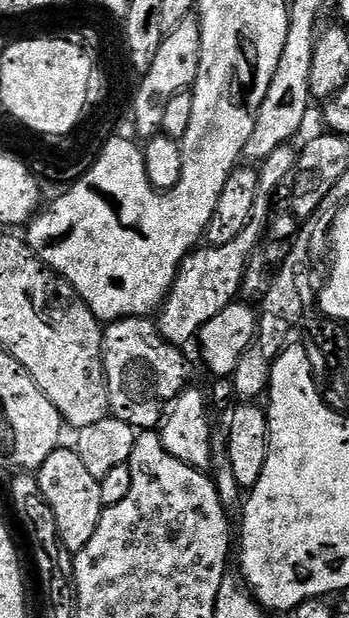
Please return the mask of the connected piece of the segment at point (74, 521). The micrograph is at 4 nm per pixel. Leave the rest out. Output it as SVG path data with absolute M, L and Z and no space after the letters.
M60 447L55 449L45 463L37 471L36 481L43 498L51 509L52 517L55 520L58 540L62 548L70 554L77 554L84 549L93 537L97 529L100 515L104 511L103 500L101 499L100 483L97 477L86 470L78 450Z

